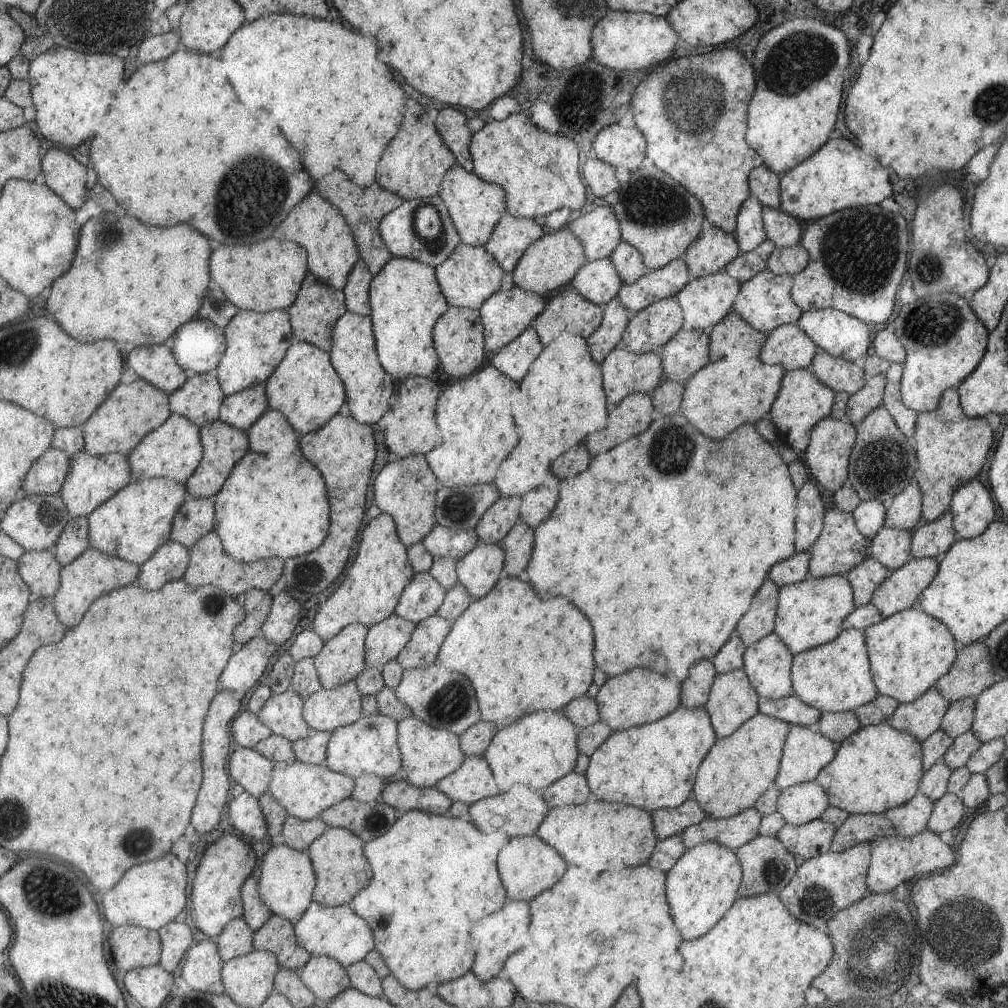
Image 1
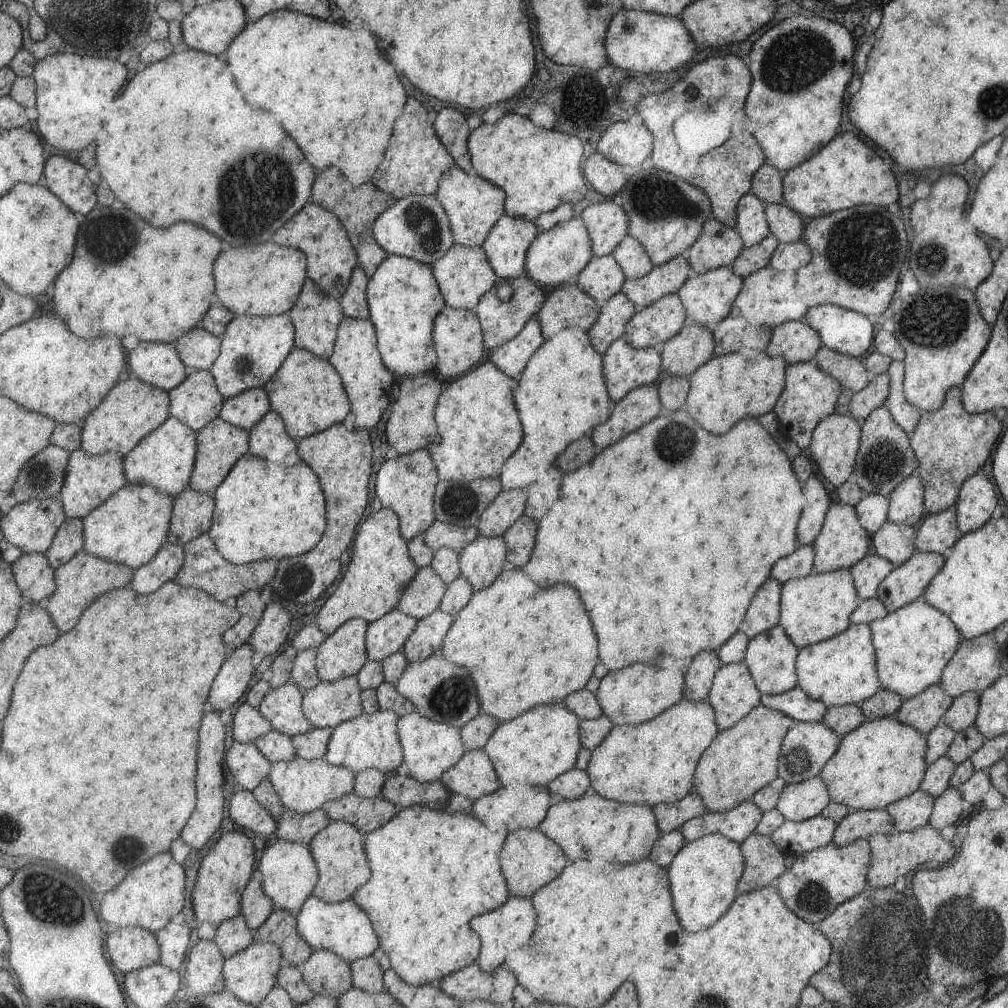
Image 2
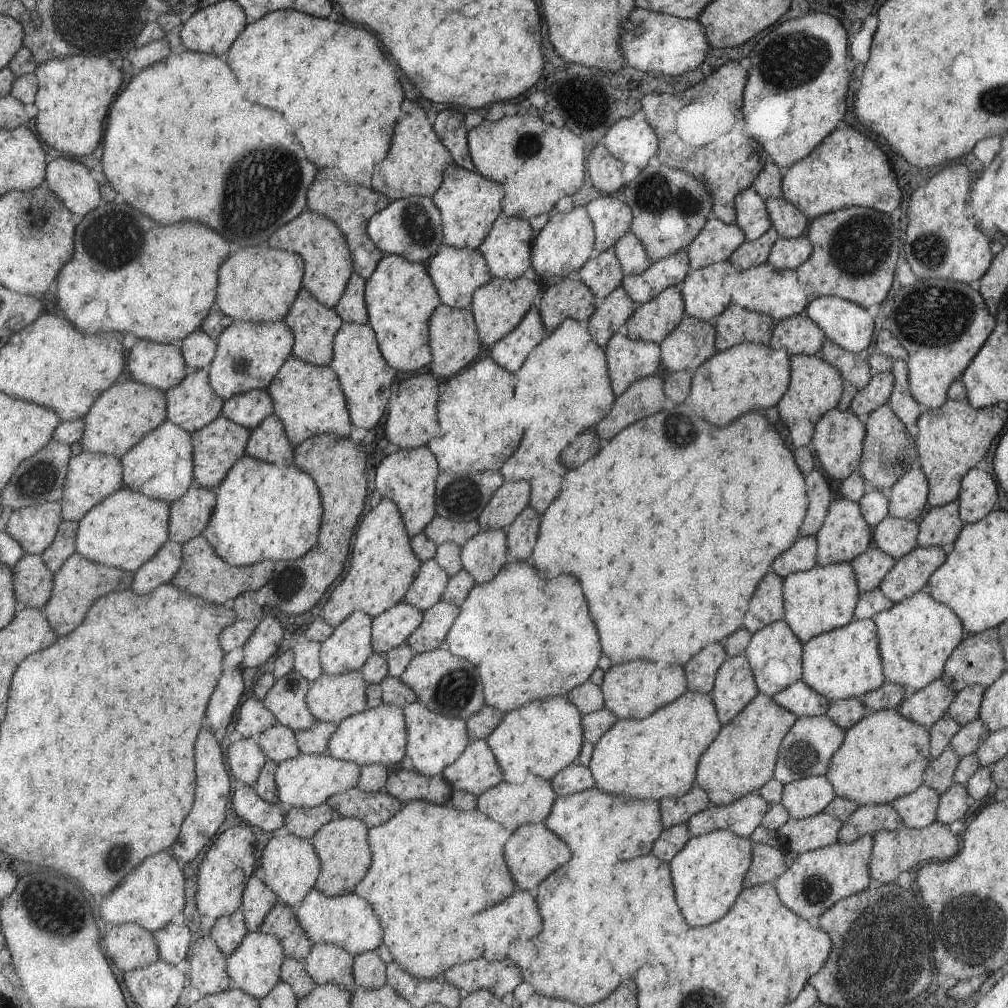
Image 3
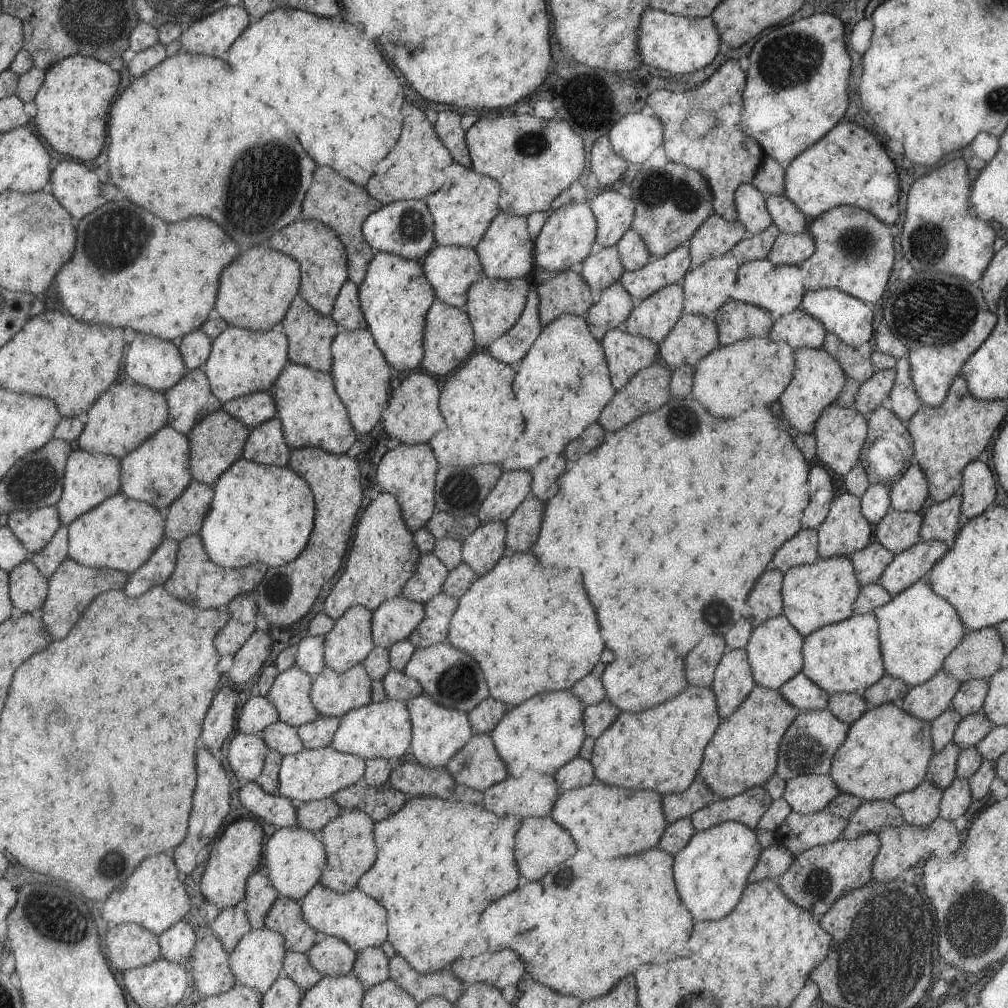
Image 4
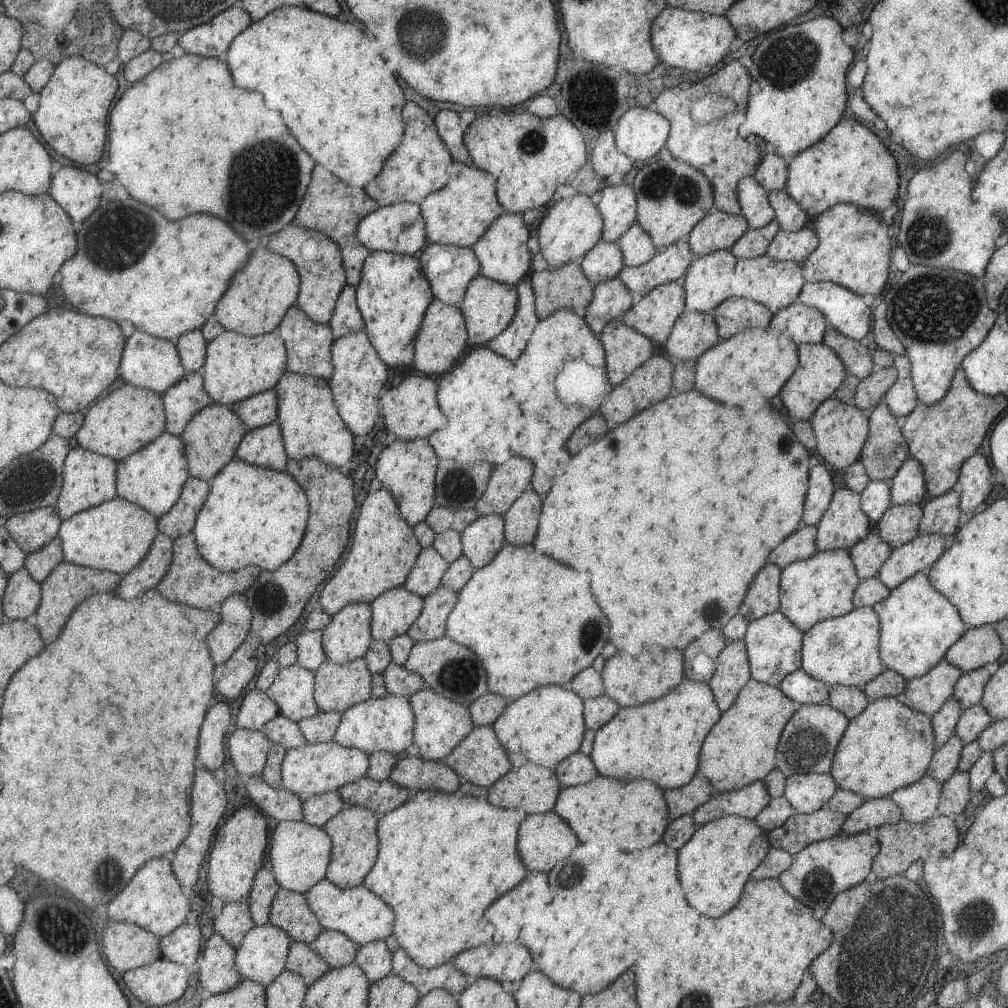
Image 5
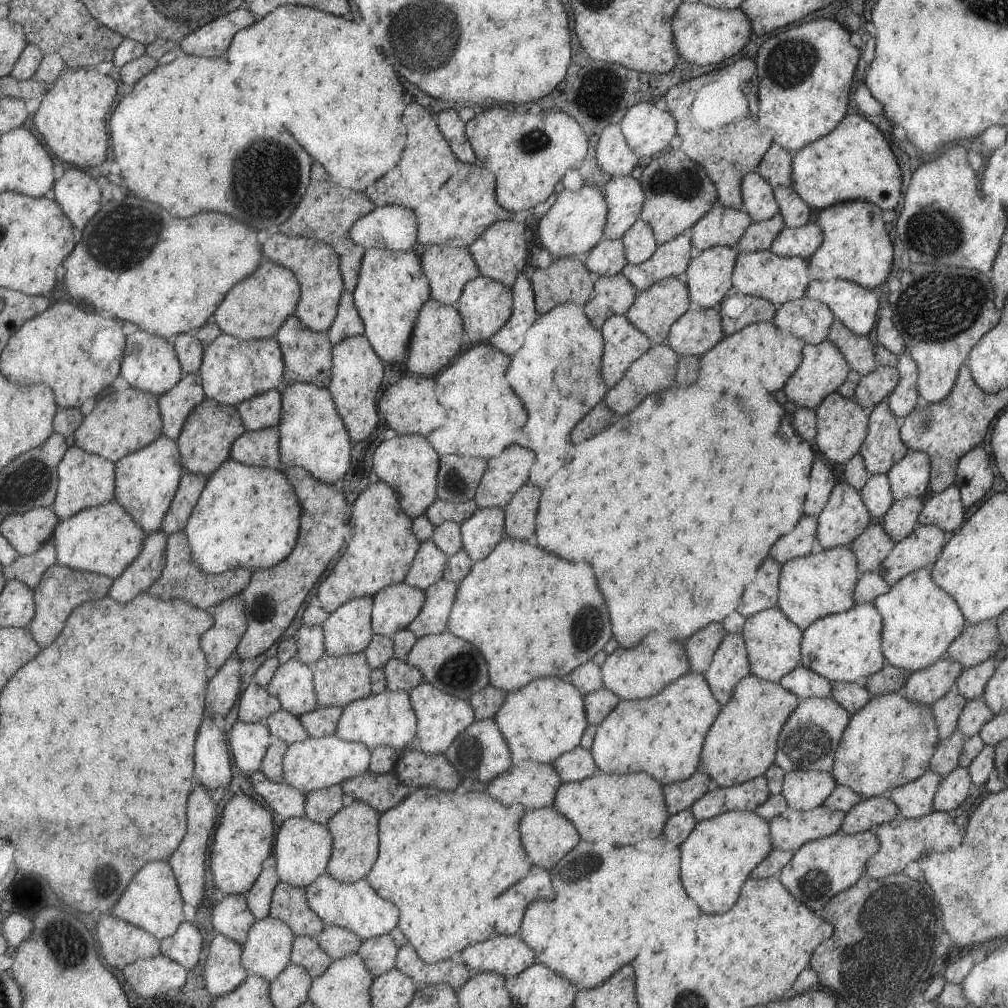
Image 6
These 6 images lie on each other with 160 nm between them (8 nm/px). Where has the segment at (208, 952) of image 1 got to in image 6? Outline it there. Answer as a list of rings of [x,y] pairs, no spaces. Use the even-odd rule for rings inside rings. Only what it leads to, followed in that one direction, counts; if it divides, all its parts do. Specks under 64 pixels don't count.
[[[217,933],[208,952],[204,978],[205,988],[211,996],[224,997],[248,980],[243,962],[244,946],[240,942]]]

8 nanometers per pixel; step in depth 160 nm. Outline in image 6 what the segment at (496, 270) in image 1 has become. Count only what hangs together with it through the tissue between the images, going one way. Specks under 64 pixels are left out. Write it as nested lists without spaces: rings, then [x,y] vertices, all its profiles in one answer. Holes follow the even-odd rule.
[[[425,245],[418,251],[421,270],[429,285],[430,298],[454,306],[464,284],[479,275],[468,248]]]

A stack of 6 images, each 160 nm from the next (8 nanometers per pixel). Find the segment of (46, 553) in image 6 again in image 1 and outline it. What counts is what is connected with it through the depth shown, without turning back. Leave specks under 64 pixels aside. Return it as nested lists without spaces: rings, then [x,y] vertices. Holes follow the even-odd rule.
[[[73,517],[60,536],[54,552],[64,567],[76,561],[91,546],[92,540],[88,517]]]

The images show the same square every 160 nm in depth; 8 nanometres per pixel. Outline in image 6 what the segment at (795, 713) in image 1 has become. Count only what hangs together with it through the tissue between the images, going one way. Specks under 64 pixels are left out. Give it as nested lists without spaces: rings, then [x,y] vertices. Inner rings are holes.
[[[801,664],[784,674],[778,683],[800,700],[811,697],[822,699],[830,696],[831,683]]]

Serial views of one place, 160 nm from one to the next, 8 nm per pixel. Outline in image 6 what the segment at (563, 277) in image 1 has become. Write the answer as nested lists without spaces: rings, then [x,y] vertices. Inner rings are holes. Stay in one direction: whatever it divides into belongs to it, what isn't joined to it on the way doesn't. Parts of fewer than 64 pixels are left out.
[[[583,185],[576,191],[563,190],[552,197],[552,200],[552,205],[539,219],[537,238],[553,260],[583,254],[602,240],[608,208],[600,194],[600,188]]]

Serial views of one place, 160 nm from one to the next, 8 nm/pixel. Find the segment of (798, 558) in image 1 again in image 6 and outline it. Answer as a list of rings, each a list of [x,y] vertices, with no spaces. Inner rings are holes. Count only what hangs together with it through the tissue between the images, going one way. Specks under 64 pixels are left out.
[[[805,514],[799,518],[799,522],[795,524],[795,528],[781,536],[769,550],[769,556],[782,565],[789,559],[795,557],[804,557],[811,552],[813,540],[816,537],[817,521],[815,517]]]

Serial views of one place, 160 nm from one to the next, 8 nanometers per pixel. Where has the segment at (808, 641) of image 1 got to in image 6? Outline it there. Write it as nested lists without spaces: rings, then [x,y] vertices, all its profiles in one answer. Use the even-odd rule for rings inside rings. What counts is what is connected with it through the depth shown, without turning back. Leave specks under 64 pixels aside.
[[[848,545],[789,559],[781,565],[776,606],[799,630],[825,615],[845,612],[856,605],[854,588],[859,577],[857,561]]]

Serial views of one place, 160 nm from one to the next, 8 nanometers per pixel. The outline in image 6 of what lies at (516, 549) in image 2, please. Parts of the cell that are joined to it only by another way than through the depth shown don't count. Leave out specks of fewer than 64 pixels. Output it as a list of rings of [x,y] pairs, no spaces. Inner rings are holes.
[[[527,482],[505,506],[504,534],[512,539],[529,540],[534,534],[541,489]]]

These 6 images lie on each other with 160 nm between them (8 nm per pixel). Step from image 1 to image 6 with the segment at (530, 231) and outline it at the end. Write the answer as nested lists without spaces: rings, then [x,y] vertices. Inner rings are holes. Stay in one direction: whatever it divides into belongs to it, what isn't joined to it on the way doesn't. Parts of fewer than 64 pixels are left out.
[[[512,218],[490,224],[479,235],[479,238],[468,246],[468,251],[477,265],[479,275],[511,288],[516,281],[517,273],[523,272],[523,267],[527,262],[527,246],[523,234],[525,234],[524,223],[515,222]]]

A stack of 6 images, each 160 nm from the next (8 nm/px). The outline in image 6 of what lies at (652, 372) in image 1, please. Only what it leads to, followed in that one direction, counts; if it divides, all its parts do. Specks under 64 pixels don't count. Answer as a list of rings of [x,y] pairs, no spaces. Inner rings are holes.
[[[625,315],[610,316],[600,328],[604,349],[600,373],[607,388],[621,380],[629,365],[652,347],[652,342]]]

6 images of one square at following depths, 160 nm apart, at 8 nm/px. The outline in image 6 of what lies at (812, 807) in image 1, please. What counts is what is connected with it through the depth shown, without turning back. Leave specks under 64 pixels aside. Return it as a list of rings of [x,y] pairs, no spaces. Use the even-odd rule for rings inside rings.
[[[793,771],[784,773],[782,791],[786,805],[793,810],[806,811],[818,807],[835,788],[831,773]]]

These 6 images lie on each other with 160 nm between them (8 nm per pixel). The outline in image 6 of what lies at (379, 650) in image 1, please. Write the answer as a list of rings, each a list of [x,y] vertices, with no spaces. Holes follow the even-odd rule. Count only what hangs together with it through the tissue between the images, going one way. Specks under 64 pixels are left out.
[[[404,582],[378,590],[372,596],[372,634],[391,638],[396,632],[405,629],[419,614],[424,600],[424,591]]]

